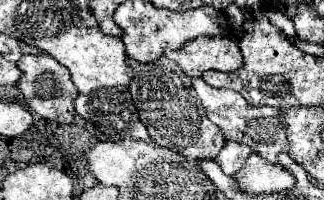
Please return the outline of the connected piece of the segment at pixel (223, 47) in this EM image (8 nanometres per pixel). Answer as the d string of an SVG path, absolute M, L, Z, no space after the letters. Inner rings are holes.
M234 33L232 37L198 37L182 51L168 51L166 55L174 59L188 77L200 77L208 69L232 73L244 63L238 47L238 37Z

